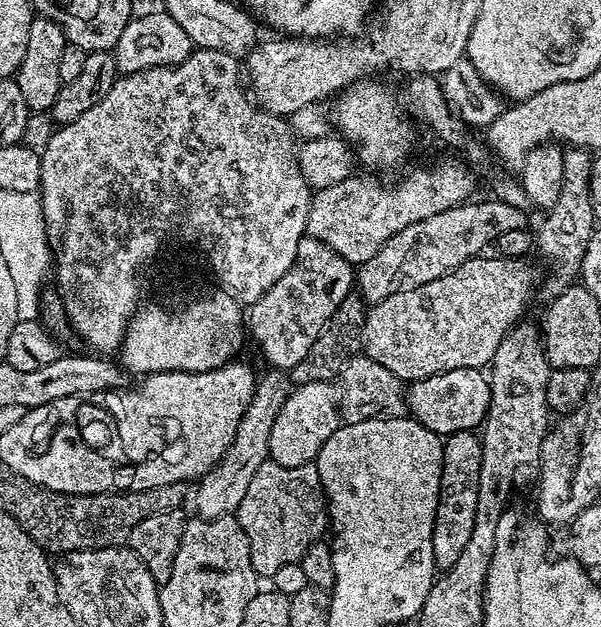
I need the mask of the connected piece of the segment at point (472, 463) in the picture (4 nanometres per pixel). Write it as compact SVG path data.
M466 429L446 434L443 442L441 483L437 511L433 523L433 559L435 568L445 571L457 563L461 551L469 544L473 532L473 519L477 519L477 483L481 483L481 451L483 443L478 432Z

